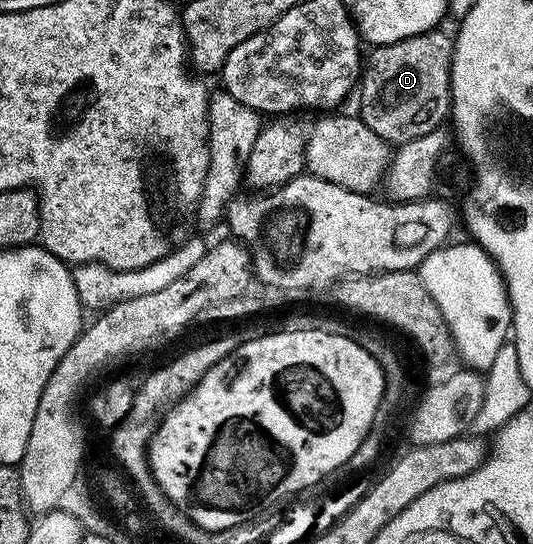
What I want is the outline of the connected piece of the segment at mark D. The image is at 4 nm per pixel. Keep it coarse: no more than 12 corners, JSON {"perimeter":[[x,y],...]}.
{"perimeter":[[452,37],[372,47],[359,119],[391,146],[451,111]]}

